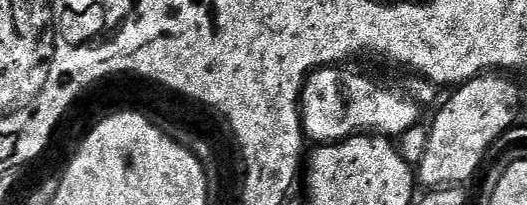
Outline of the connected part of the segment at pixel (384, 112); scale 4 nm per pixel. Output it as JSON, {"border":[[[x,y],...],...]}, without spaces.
{"border":[[[328,67],[310,74],[305,82],[300,102],[300,122],[304,132],[317,143],[338,144],[353,136],[375,134],[400,137],[420,124],[419,107],[411,99],[391,91],[373,80],[345,71],[343,67]]]}

